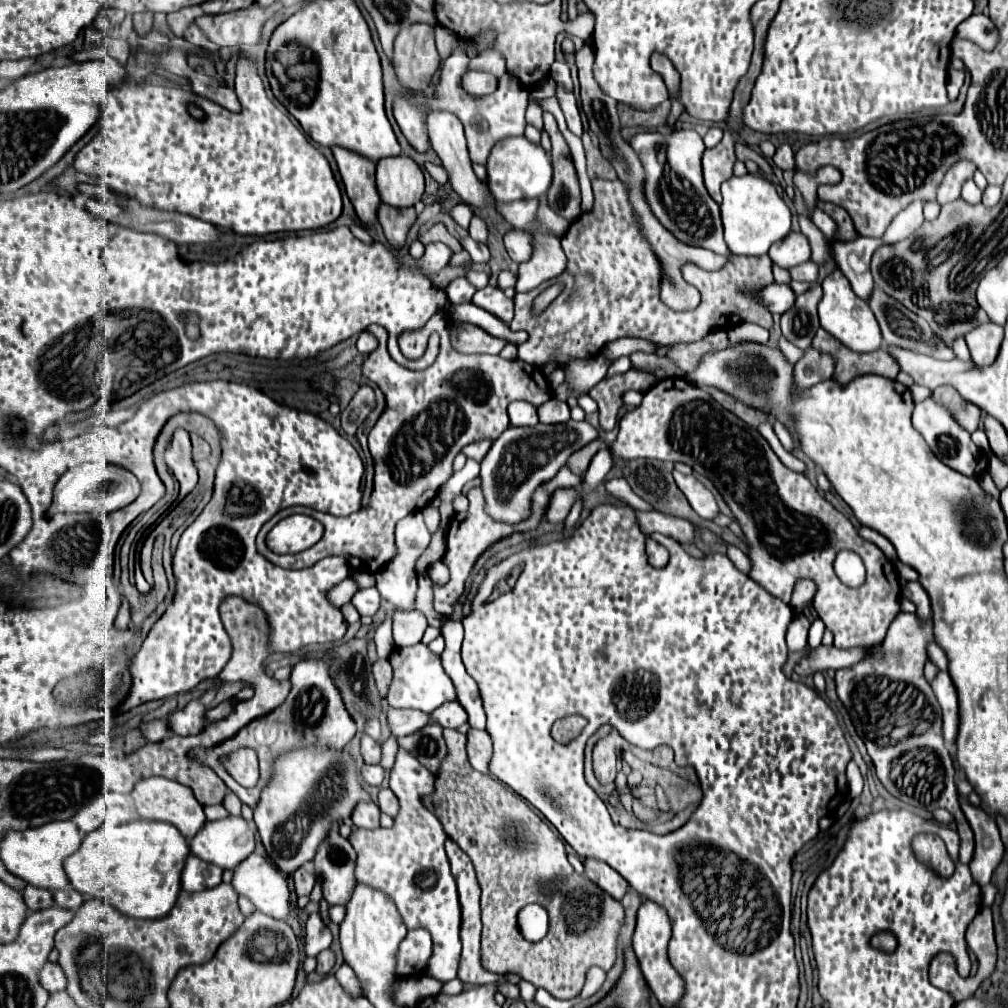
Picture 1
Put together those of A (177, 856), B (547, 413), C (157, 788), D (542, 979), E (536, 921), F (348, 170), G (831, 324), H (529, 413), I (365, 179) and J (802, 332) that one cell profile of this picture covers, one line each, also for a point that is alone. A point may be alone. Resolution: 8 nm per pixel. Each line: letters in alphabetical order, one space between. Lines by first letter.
A
B
C
D
E
F I
G
H
J

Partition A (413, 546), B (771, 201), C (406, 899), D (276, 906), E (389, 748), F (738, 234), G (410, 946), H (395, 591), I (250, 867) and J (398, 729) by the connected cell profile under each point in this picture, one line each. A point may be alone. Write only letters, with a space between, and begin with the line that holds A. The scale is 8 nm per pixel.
A H
B F
C
D I
E
G
J

